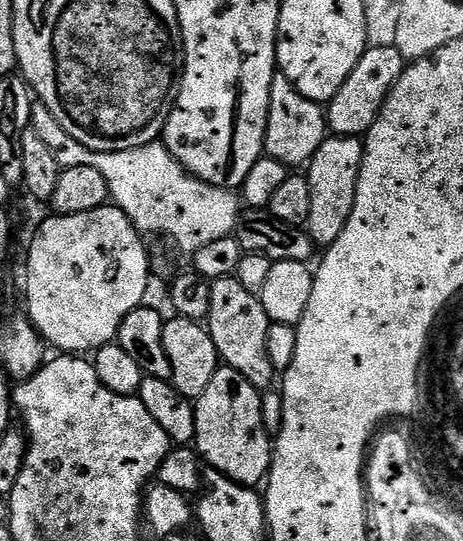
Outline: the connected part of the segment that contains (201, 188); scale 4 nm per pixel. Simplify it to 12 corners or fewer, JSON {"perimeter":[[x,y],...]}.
{"perimeter":[[41,104],[30,129],[60,168],[95,168],[140,235],[187,256],[228,237],[232,191],[192,178],[150,142],[77,144]]}

